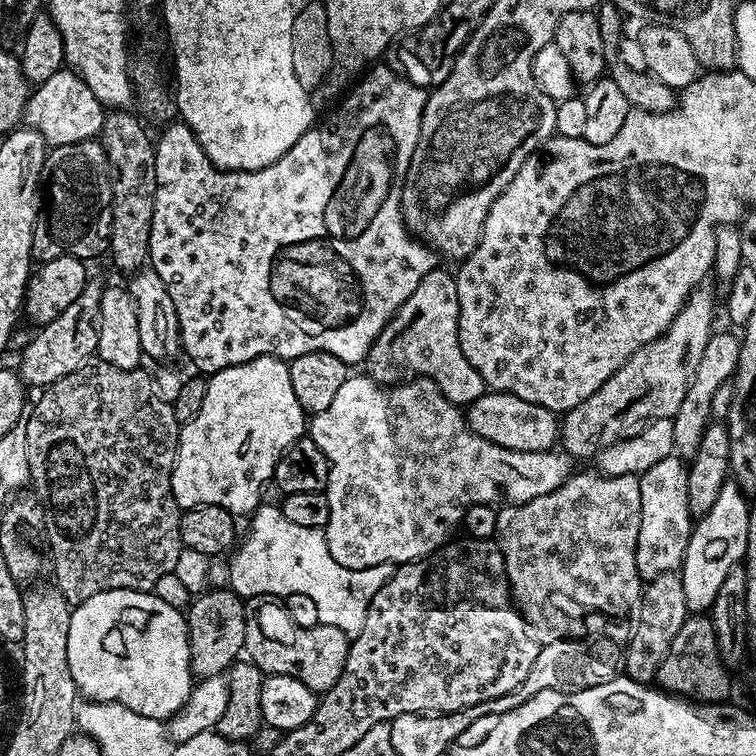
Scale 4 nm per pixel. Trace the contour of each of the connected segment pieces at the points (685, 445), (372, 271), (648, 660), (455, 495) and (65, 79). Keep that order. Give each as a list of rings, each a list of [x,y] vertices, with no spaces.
[[[713,331],[712,337],[706,342],[706,350],[702,350],[702,362],[698,362],[698,370],[694,370],[694,378],[686,390],[685,398],[673,416],[673,445],[681,457],[690,458],[698,450],[702,442],[702,434],[706,431],[710,421],[711,403],[714,393],[722,383],[731,381],[738,367],[741,337],[732,332]]]
[[[387,66],[369,67],[367,76],[368,80],[361,79],[339,101],[340,112],[334,113],[333,116],[325,115],[313,124],[310,130],[306,130],[306,134],[302,134],[302,138],[298,138],[298,142],[294,142],[294,146],[290,146],[290,150],[286,150],[286,154],[282,154],[278,162],[262,170],[227,172],[224,168],[216,168],[210,158],[206,158],[206,150],[202,150],[190,126],[183,122],[169,123],[161,131],[165,132],[161,134],[160,140],[158,136],[155,141],[156,193],[154,218],[150,222],[148,259],[158,278],[166,282],[166,290],[170,290],[170,299],[174,301],[174,310],[178,314],[180,347],[183,355],[192,359],[192,364],[196,367],[193,369],[197,373],[221,372],[223,368],[250,362],[259,356],[278,356],[285,362],[291,362],[294,358],[311,352],[334,354],[334,358],[342,358],[342,362],[350,366],[363,365],[367,361],[370,346],[388,325],[388,320],[402,306],[402,302],[406,302],[406,298],[410,298],[410,294],[418,290],[418,282],[422,282],[422,278],[426,278],[426,274],[433,271],[432,249],[409,233],[404,227],[404,217],[400,215],[400,186],[418,146],[418,134],[422,126],[424,107],[428,101],[428,92],[414,86]]]
[[[667,572],[658,578],[647,581],[643,585],[640,603],[635,609],[636,625],[632,628],[632,637],[624,648],[623,675],[639,684],[652,684],[658,674],[658,666],[662,666],[662,658],[666,658],[666,650],[670,650],[670,642],[674,642],[674,634],[682,626],[689,615],[686,606],[686,590],[682,590],[682,582],[675,572]]]
[[[361,374],[361,376],[349,375],[348,380],[342,382],[338,394],[334,394],[330,406],[326,406],[326,410],[317,412],[311,417],[310,435],[313,442],[318,446],[318,450],[322,450],[322,454],[326,454],[326,462],[328,463],[328,487],[326,491],[330,502],[330,522],[328,527],[323,529],[323,534],[328,540],[328,549],[334,558],[334,562],[354,570],[362,570],[379,564],[399,566],[409,564],[412,560],[423,560],[424,557],[432,555],[451,537],[448,535],[455,528],[458,528],[458,525],[464,519],[464,512],[472,504],[495,505],[496,500],[504,499],[508,504],[525,504],[542,494],[550,494],[550,490],[562,486],[562,482],[567,480],[573,471],[573,461],[563,451],[519,452],[518,450],[503,448],[478,434],[474,434],[468,426],[465,413],[444,397],[442,390],[438,390],[438,386],[433,380],[423,378],[405,380],[402,384],[385,386],[376,383],[367,374]]]
[[[61,70],[54,78],[35,85],[33,92],[36,93],[33,96],[31,93],[26,100],[26,124],[44,135],[45,145],[73,144],[99,137],[106,115],[105,105],[75,72]]]

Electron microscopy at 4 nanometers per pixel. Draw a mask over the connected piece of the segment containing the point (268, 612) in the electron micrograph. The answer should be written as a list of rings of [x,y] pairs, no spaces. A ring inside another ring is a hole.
[[[274,596],[247,597],[244,613],[244,652],[247,659],[257,664],[261,672],[269,676],[298,678],[298,682],[310,686],[310,690],[317,694],[329,692],[334,682],[342,678],[350,637],[342,630],[338,630],[338,626],[326,626],[321,623],[312,628],[298,626],[298,622],[290,618],[283,603]]]

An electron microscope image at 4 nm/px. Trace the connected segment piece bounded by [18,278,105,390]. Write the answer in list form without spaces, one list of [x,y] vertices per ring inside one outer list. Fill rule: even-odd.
[[[96,278],[89,279],[82,294],[78,294],[78,298],[74,298],[74,302],[70,302],[70,306],[66,306],[66,310],[58,314],[58,318],[43,325],[39,329],[40,333],[25,346],[24,353],[20,356],[18,371],[20,379],[29,389],[43,390],[49,384],[66,378],[66,374],[74,374],[74,370],[78,370],[96,356],[104,290],[103,283],[99,284]]]

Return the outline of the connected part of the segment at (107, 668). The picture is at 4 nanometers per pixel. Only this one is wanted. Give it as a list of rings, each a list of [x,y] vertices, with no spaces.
[[[106,590],[102,594],[94,594],[94,598],[86,598],[86,602],[75,605],[70,618],[70,638],[66,638],[66,658],[70,662],[70,674],[76,683],[77,693],[89,701],[102,703],[120,703],[129,707],[136,714],[146,718],[164,722],[171,718],[188,700],[192,693],[194,677],[190,666],[190,642],[188,641],[188,622],[185,613],[174,606],[168,606],[152,592],[135,592],[134,590]]]

